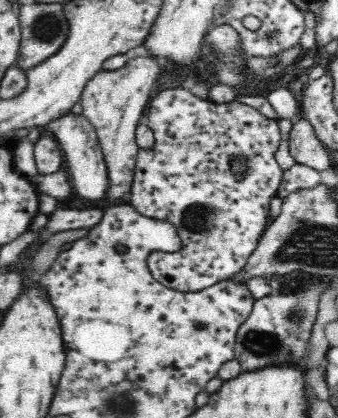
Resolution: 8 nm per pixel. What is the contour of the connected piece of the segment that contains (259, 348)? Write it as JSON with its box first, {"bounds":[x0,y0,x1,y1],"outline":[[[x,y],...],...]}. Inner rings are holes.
{"bounds":[235,287,318,371],"outline":[[[314,287],[297,294],[284,296],[284,294],[273,293],[255,300],[250,315],[236,331],[235,359],[243,371],[256,371],[264,365],[276,365],[276,363],[300,363],[309,352],[309,339],[312,325],[316,321],[318,303],[318,292]],[[292,309],[301,311],[299,324],[290,322],[288,318],[288,313]]]}

